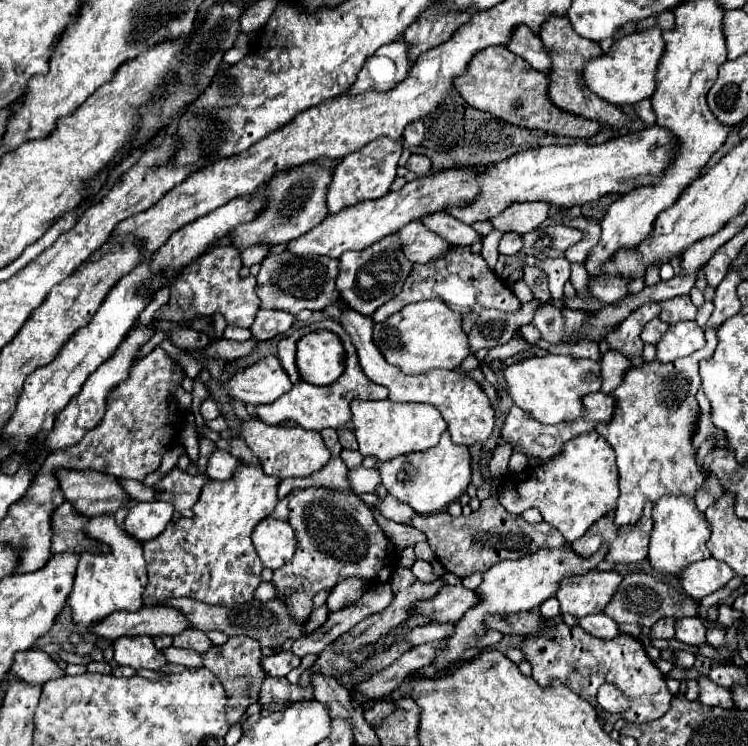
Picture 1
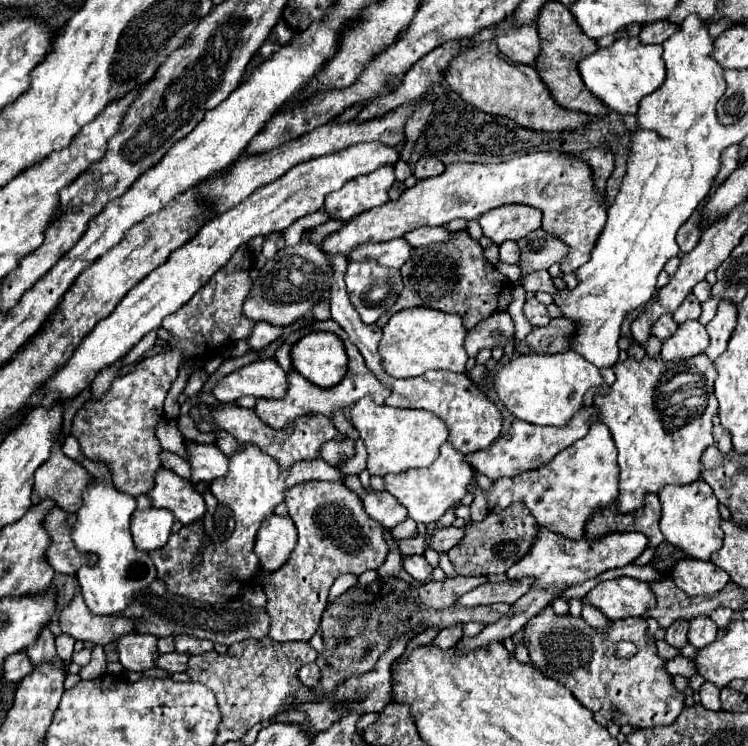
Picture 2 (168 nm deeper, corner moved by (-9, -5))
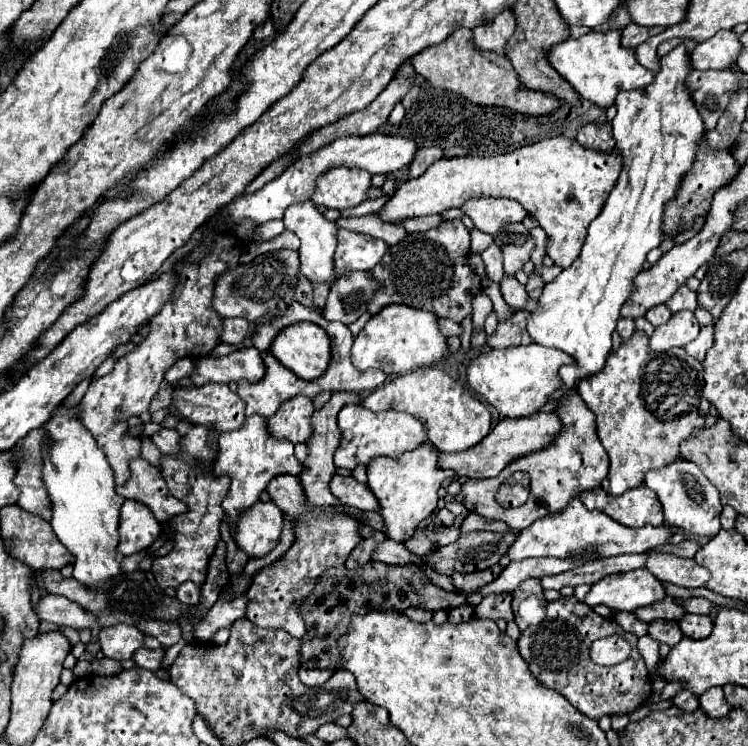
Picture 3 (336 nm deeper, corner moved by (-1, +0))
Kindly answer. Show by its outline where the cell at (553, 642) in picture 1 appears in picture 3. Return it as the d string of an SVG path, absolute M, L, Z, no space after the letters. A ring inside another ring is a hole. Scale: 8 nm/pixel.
M528 579L518 585L518 591L512 593L512 609L516 615L516 623L520 627L518 647L526 663L530 665L532 675L542 681L544 687L562 693L580 713L590 719L600 719L602 715L626 715L638 709L650 697L650 677L644 665L642 655L636 649L636 637L626 633L626 639L632 647L632 653L626 661L614 667L600 667L592 663L588 649L600 637L624 635L624 631L614 623L580 603L576 597L560 597L558 601L546 603L542 595L540 579ZM538 605L548 609L544 621L538 621Z

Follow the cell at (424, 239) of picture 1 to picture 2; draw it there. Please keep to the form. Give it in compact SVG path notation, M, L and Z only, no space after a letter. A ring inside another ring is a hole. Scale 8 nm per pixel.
M398 238L398 240L390 240L382 244L364 244L350 254L350 260L374 258L382 266L402 268L402 264L410 260L410 256L414 256L414 248L410 248L410 244L406 244L404 238Z

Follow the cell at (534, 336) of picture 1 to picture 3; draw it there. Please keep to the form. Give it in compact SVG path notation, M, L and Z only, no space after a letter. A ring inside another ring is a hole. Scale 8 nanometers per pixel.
M516 311L510 319L500 321L494 335L486 337L488 347L506 349L512 345L530 345L532 339L526 331L526 315L528 311Z

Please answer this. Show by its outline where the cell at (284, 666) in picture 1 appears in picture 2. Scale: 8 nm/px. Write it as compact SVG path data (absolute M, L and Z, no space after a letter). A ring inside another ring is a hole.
M316 662L304 664L304 666L298 670L298 680L300 680L304 686L308 686L308 688L316 686L316 684L318 684L318 678L320 678L320 668L318 668Z

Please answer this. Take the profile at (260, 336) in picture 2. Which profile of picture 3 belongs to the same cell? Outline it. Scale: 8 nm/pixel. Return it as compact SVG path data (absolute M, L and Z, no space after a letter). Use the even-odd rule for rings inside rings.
M224 319L222 321L220 341L222 343L234 343L234 345L238 345L240 341L246 339L248 329L250 329L250 321L246 321L246 319Z

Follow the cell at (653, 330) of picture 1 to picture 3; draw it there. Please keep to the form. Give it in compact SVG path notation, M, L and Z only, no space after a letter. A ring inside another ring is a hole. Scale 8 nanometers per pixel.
M656 305L656 307L652 307L648 313L646 313L646 319L654 325L654 327L658 327L658 325L662 325L662 323L666 323L668 319L670 319L670 309L666 307L666 305Z

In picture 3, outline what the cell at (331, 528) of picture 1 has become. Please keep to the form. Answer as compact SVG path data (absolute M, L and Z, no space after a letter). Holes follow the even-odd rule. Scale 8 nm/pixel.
M278 475L274 477L266 491L270 493L272 501L290 517L296 521L296 541L294 545L286 551L282 559L272 563L270 567L262 569L258 575L254 575L252 585L246 593L248 597L248 609L246 609L246 619L250 619L256 627L278 627L286 629L292 637L302 639L306 635L306 625L304 619L298 611L298 603L304 601L304 597L314 589L316 579L322 571L330 567L344 565L348 559L350 551L358 545L360 541L360 523L348 515L334 515L330 507L318 509L314 513L308 511L306 507L306 495L304 489L294 475Z

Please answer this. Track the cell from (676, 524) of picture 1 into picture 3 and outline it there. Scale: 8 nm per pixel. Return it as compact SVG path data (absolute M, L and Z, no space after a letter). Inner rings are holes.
M680 457L678 461L666 467L648 471L644 481L658 495L664 507L664 519L668 525L680 527L698 537L714 537L720 531L722 503L718 497L718 489L708 481L708 477L694 463Z

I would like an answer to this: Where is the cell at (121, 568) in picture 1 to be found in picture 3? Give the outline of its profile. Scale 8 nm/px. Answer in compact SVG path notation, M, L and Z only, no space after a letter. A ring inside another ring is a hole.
M58 405L50 421L44 425L46 429L46 443L42 445L42 481L52 501L52 529L56 537L64 543L64 547L74 555L74 579L82 585L96 589L110 577L120 573L120 561L124 555L118 553L118 517L124 497L116 493L112 467L106 461L106 455L98 449L94 437L84 427L80 419L80 405L64 407Z

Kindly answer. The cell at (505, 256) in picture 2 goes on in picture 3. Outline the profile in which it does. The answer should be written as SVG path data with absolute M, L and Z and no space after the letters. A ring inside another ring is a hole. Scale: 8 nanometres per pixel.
M490 245L486 251L482 251L482 261L486 265L486 273L492 281L500 281L504 277L504 271L502 271L502 251L496 247L496 245Z

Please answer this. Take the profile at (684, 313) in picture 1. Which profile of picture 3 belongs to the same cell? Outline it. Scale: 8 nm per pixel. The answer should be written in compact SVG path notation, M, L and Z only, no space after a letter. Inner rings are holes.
M682 285L670 301L666 301L666 307L676 313L676 311L682 311L682 309L688 309L688 311L696 311L696 293L690 291L686 285Z

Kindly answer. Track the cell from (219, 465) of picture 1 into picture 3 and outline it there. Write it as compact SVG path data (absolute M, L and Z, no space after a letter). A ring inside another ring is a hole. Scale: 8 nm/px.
M160 429L158 433L154 433L150 437L154 441L154 445L166 455L176 455L180 451L180 435L176 429Z

